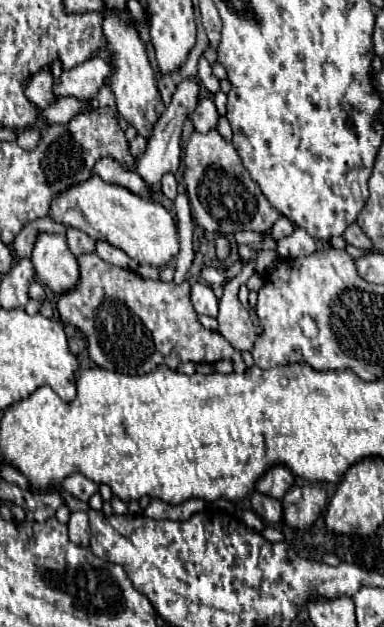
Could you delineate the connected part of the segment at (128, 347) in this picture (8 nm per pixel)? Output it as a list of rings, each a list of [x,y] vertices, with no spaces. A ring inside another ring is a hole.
[[[87,253],[79,257],[81,263],[81,279],[79,285],[59,295],[57,311],[61,315],[63,323],[69,323],[77,329],[81,329],[87,335],[87,351],[89,357],[107,371],[117,371],[125,375],[143,375],[155,371],[159,365],[165,365],[169,369],[177,369],[181,363],[219,363],[219,361],[231,361],[235,373],[243,373],[247,365],[243,363],[241,351],[233,349],[231,343],[221,337],[217,331],[205,329],[197,321],[197,313],[189,301],[189,283],[163,283],[163,281],[151,281],[141,279],[137,273],[129,269],[115,267],[95,253]]]

